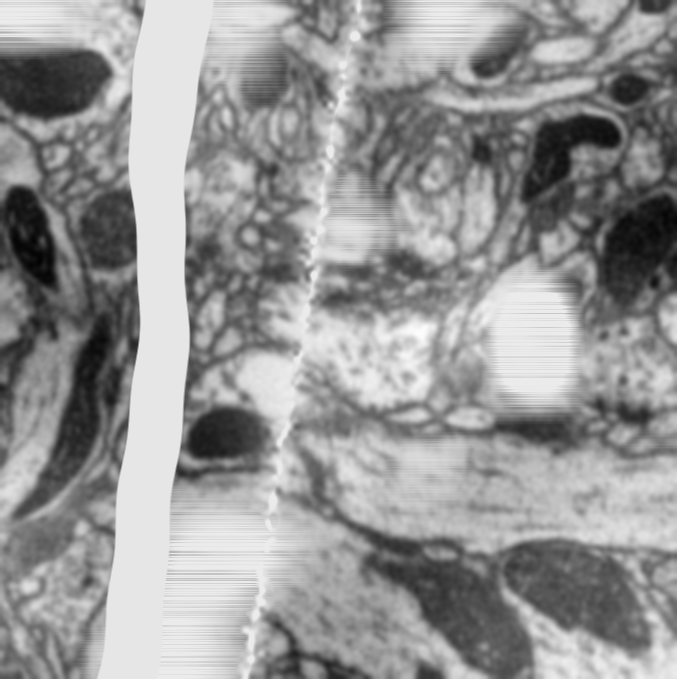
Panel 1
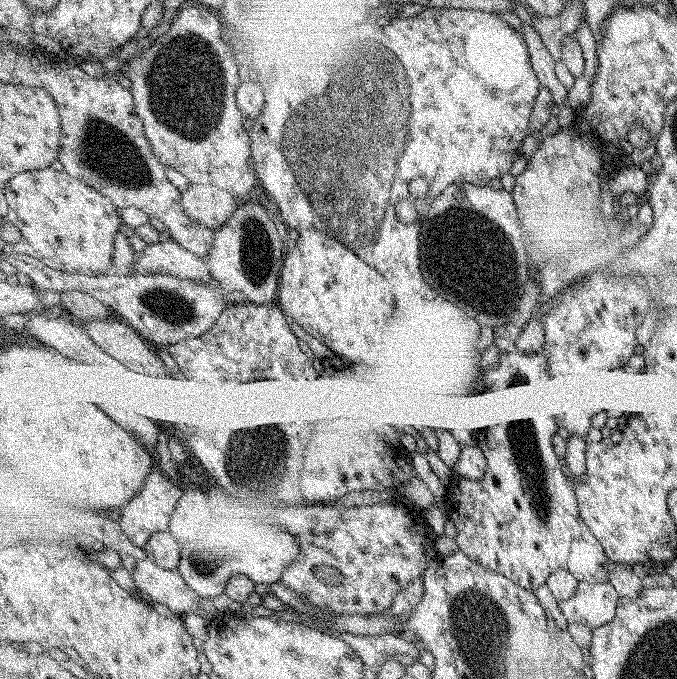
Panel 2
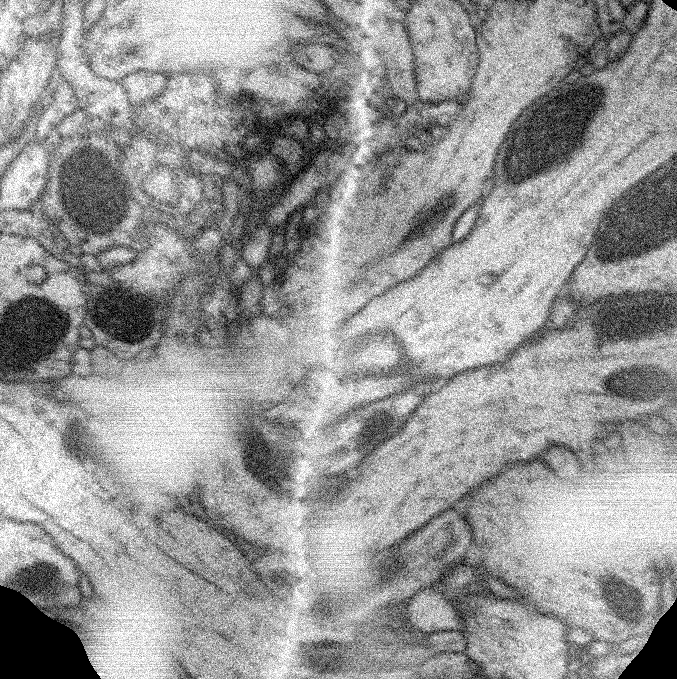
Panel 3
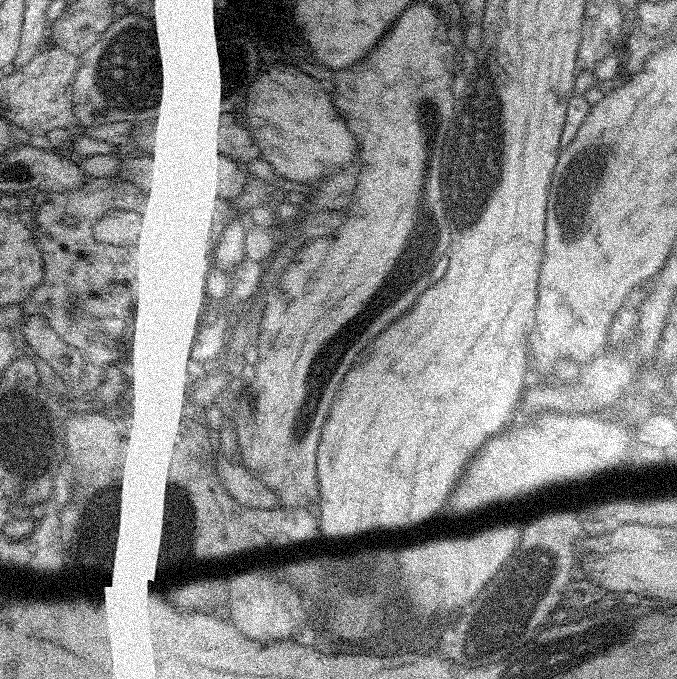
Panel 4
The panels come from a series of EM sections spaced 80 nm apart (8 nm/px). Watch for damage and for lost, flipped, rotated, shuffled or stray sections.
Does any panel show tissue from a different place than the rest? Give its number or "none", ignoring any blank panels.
2

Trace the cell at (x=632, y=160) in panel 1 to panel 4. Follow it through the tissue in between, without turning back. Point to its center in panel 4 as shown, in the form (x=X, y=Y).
(x=79, y=29)

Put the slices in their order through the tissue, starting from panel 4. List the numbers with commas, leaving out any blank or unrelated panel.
4, 3, 1

